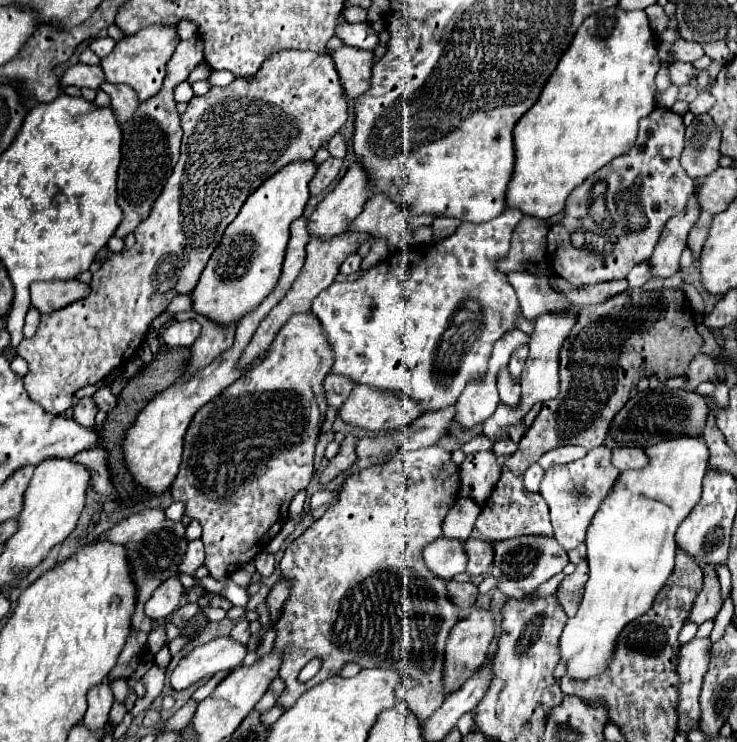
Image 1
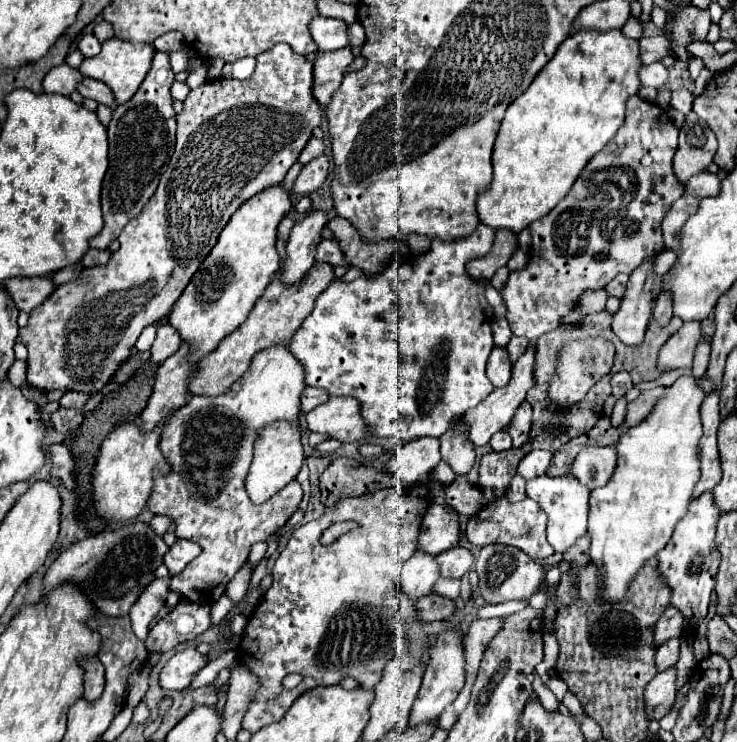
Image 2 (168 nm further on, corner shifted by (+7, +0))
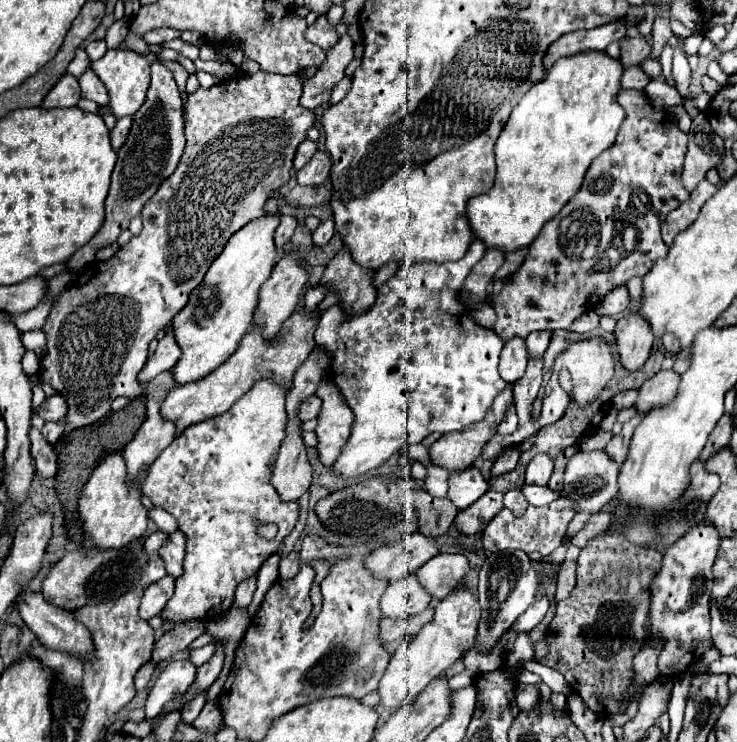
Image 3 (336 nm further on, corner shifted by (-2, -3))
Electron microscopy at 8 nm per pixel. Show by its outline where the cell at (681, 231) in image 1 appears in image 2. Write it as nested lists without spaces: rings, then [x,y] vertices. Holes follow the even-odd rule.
[[[652,261],[638,267],[626,285],[620,309],[612,317],[612,331],[626,345],[640,345],[652,317],[656,273],[652,271]]]

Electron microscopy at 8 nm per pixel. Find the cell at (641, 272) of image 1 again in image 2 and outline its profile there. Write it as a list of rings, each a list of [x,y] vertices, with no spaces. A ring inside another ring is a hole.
[[[618,275],[614,277],[614,281],[610,281],[604,289],[610,297],[622,297],[624,289],[626,289],[626,283],[628,283],[628,275]]]

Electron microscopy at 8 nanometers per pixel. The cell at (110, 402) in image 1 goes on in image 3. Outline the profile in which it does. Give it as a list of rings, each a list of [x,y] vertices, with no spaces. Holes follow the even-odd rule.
[[[59,394],[53,396],[53,398],[49,398],[49,400],[45,400],[45,402],[47,404],[41,406],[39,416],[45,418],[45,420],[63,420],[63,416],[67,414],[67,402],[59,400]]]

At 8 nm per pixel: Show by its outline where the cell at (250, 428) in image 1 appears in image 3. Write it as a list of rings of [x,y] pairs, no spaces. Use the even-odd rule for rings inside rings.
[[[259,380],[259,382],[255,382],[255,386],[253,386],[247,394],[243,394],[223,416],[213,416],[211,420],[203,420],[203,424],[193,424],[191,428],[187,428],[187,432],[177,434],[175,440],[163,450],[163,454],[159,454],[157,460],[151,464],[149,476],[147,476],[145,484],[143,484],[143,492],[145,492],[145,496],[153,502],[153,506],[163,508],[163,510],[167,510],[169,514],[173,514],[175,520],[177,520],[177,524],[179,524],[179,530],[187,536],[187,556],[185,556],[185,564],[183,564],[183,570],[185,570],[185,572],[175,580],[175,594],[173,594],[173,598],[167,602],[165,610],[161,612],[163,618],[169,618],[169,620],[173,620],[173,622],[179,622],[179,620],[213,620],[213,618],[223,616],[223,614],[231,608],[231,604],[233,604],[233,592],[235,592],[237,584],[239,584],[241,580],[245,580],[247,576],[251,576],[251,572],[257,574],[259,568],[261,568],[261,564],[263,564],[271,554],[275,554],[275,552],[281,548],[283,540],[285,540],[285,538],[289,536],[289,532],[295,528],[295,524],[297,524],[297,520],[299,520],[299,504],[297,504],[297,502],[283,502],[283,500],[279,500],[275,488],[267,482],[267,468],[271,466],[271,456],[277,452],[277,448],[279,448],[279,444],[281,444],[281,440],[283,440],[283,432],[285,432],[285,424],[287,424],[285,396],[287,396],[287,390],[283,388],[283,384],[275,384],[273,380]],[[255,520],[277,524],[277,526],[279,526],[277,536],[275,536],[273,540],[263,540],[263,538],[259,538],[259,536],[255,534]]]

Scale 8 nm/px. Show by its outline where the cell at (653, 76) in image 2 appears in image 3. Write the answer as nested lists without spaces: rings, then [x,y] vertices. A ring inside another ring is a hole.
[[[639,66],[625,68],[623,78],[621,78],[621,86],[623,88],[635,88],[635,90],[643,90],[649,82],[651,82],[651,78]]]

